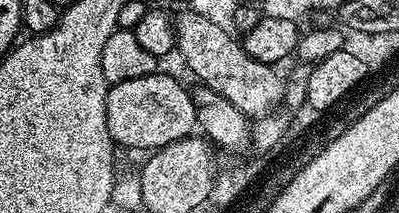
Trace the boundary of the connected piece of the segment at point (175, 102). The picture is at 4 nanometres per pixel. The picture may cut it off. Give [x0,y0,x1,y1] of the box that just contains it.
[107,73,198,153]

